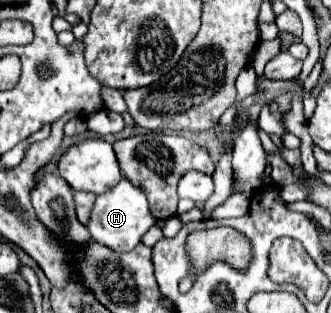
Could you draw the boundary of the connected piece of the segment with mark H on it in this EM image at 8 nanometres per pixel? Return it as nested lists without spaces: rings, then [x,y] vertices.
[[[120,181],[110,191],[96,197],[94,207],[90,211],[90,219],[86,223],[86,229],[90,235],[100,241],[102,245],[108,245],[112,251],[132,251],[140,241],[142,235],[156,223],[156,219],[148,211],[146,197],[140,189],[136,189],[130,181]]]

